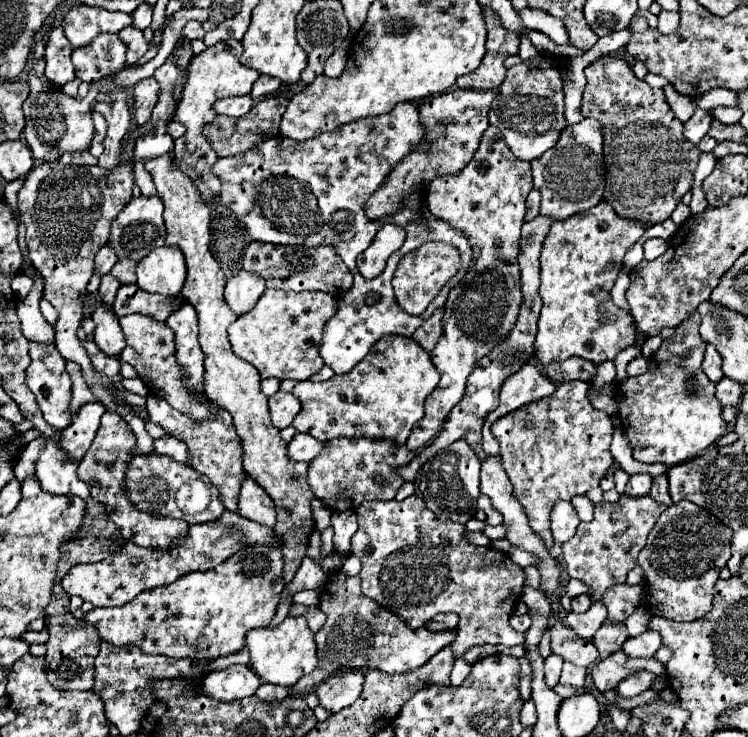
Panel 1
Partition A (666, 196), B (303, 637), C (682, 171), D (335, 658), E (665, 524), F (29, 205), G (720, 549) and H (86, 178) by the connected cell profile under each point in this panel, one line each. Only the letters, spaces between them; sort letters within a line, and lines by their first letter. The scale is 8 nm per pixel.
A C
B
D
E G
F H

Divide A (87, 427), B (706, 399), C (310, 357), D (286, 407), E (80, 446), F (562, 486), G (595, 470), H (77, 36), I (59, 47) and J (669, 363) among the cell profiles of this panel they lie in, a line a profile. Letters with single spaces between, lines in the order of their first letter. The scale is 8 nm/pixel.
A E
B J
C
D
F G
H
I

